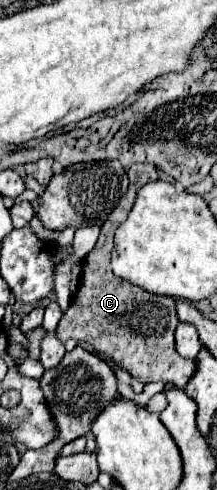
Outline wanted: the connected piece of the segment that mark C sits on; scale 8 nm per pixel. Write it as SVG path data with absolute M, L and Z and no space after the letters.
M149 163L131 165L127 175L129 175L129 189L113 209L113 213L107 217L107 221L103 223L99 241L93 247L93 251L87 255L83 265L83 287L71 299L71 305L65 317L59 321L59 327L55 333L61 343L65 343L67 339L89 343L97 353L105 355L107 359L113 359L117 365L127 369L135 379L169 381L175 387L185 389L185 385L189 383L189 379L197 369L197 361L183 359L175 351L173 333L175 333L175 327L179 325L179 319L175 313L175 299L147 293L137 285L117 279L111 271L109 257L113 249L115 229L127 219L127 213L135 203L137 191L149 181L159 179L155 165L149 165Z

